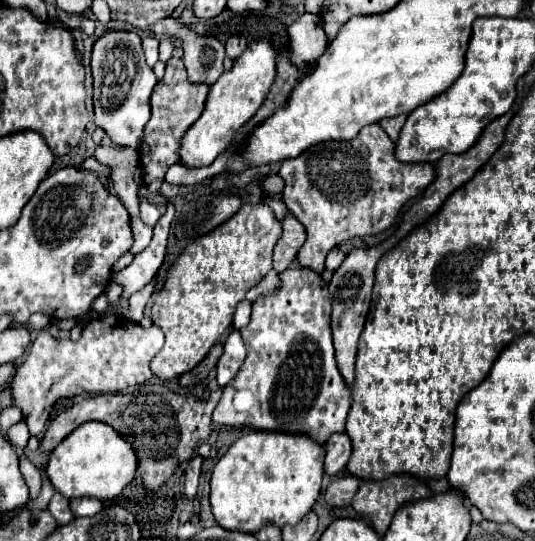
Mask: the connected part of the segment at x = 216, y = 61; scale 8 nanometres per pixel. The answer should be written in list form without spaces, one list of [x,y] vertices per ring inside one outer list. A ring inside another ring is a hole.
[[[166,17],[152,25],[150,29],[156,37],[174,37],[182,41],[184,63],[188,69],[188,77],[194,83],[216,83],[220,73],[224,71],[222,61],[226,57],[224,45],[216,37],[206,37],[192,31],[180,17]]]

